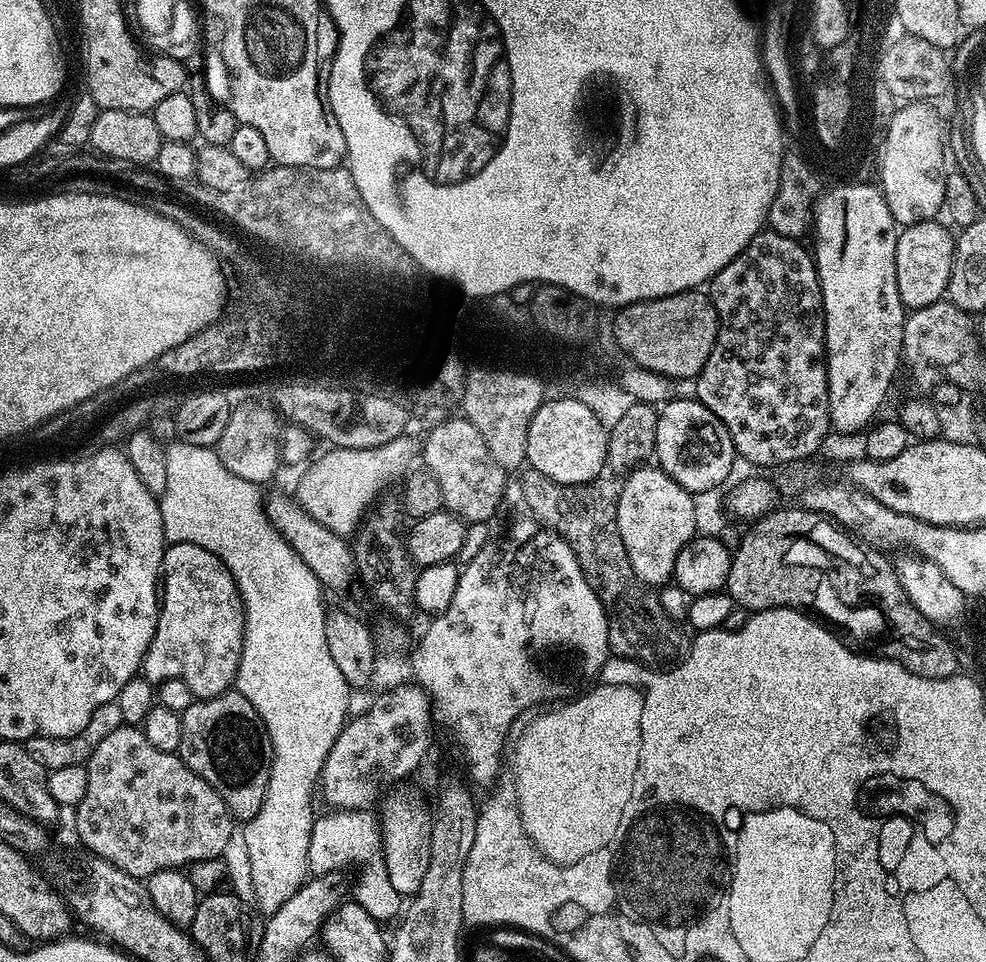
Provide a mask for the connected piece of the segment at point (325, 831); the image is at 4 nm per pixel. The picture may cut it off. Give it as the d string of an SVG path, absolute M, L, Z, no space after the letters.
M173 442L165 447L165 456L166 488L158 496L165 541L168 544L202 546L202 550L213 552L224 563L226 570L230 570L236 589L240 592L240 600L244 603L244 645L234 688L248 699L250 706L254 706L272 743L272 765L266 798L262 798L258 814L247 820L242 829L249 854L250 883L256 887L256 896L260 899L259 911L264 914L275 912L279 905L285 904L302 887L310 874L324 876L326 872L360 862L363 866L360 882L354 888L355 903L378 922L397 919L403 909L404 898L390 882L388 866L383 857L383 827L379 815L374 815L371 809L334 810L320 817L312 826L312 794L314 798L323 764L350 716L348 683L346 678L342 678L338 666L334 666L334 658L330 658L330 646L326 646L328 612L324 608L324 585L314 570L310 570L302 558L298 558L290 542L286 542L286 538L282 538L282 534L278 534L278 530L274 530L268 521L263 497L260 498L261 489L245 478L232 474L222 464L215 447Z

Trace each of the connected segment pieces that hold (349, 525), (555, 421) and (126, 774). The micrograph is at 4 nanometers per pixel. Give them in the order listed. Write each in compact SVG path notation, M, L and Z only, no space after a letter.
M410 434L402 435L394 441L383 442L372 448L332 448L328 450L318 462L313 461L304 471L306 471L297 488L294 491L297 499L307 513L315 521L321 522L328 530L338 533L342 537L351 535L360 521L363 519L365 512L375 503L379 497L378 493L382 486L397 472L405 473L408 466L406 460L412 453L417 453L418 446Z
M572 400L546 401L529 424L529 440L526 442L528 451L527 463L531 471L546 474L554 482L563 484L585 484L595 480L597 476L605 471L608 464L608 433L609 429L598 422L598 418L589 407L582 402Z
M123 724L118 730L114 730L114 734L108 737L98 745L98 750L94 750L94 754L89 758L86 765L88 769L88 781L86 782L86 794L82 797L82 802L76 805L74 815L76 815L76 832L80 835L79 843L85 849L94 854L98 854L98 858L106 858L106 862L110 862L114 866L118 866L118 870L122 870L126 874L130 874L135 880L144 882L149 876L153 876L158 870L166 870L174 868L183 869L185 866L197 863L199 860L210 860L216 857L223 857L227 843L234 833L234 817L232 811L226 806L226 802L209 784L198 774L194 774L194 770L190 770L179 755L174 752L163 752L157 750L150 743L150 738L146 738L143 727L133 726L131 724Z

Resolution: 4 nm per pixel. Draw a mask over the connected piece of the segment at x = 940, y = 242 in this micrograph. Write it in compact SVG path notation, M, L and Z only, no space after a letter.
M936 220L899 229L894 250L894 278L898 278L898 298L902 298L905 309L915 310L945 299L955 249L953 233L948 233Z

